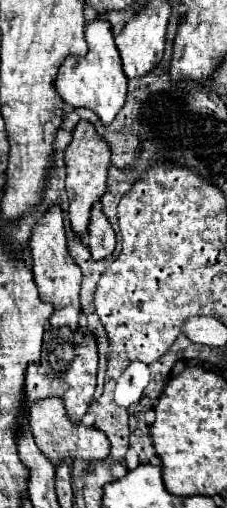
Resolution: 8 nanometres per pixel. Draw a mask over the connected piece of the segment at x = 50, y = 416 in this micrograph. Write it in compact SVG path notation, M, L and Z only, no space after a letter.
M49 397L49 399L39 399L31 405L29 409L29 427L31 433L39 445L39 449L49 457L53 465L59 461L71 461L75 457L79 459L105 459L109 455L109 439L105 433L101 433L95 427L87 427L81 421L69 421L69 415L65 413L65 403L61 397Z

